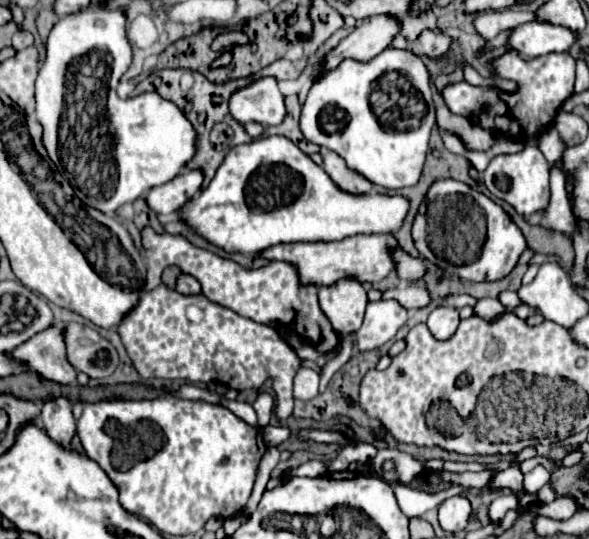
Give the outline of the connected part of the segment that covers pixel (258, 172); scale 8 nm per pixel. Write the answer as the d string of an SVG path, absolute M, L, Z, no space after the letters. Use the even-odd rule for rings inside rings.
M286 136L256 138L248 144L234 146L220 164L212 182L178 210L178 218L186 222L192 232L222 248L228 254L258 254L274 244L288 242L332 242L356 234L384 234L400 230L408 214L408 200L404 196L364 194L354 196L342 192L330 176L314 164L292 140Z

